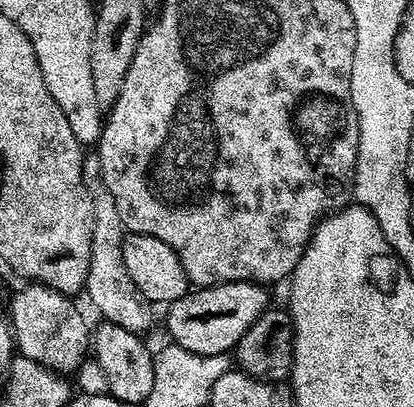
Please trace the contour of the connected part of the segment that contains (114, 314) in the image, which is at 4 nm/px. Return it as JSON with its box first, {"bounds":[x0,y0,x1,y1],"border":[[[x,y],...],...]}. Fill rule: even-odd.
{"bounds":[82,154,152,334],"border":[[[96,154],[85,155],[82,166],[84,182],[92,193],[94,206],[94,234],[90,242],[90,270],[86,274],[86,282],[83,291],[88,292],[88,300],[101,312],[103,319],[109,324],[122,326],[122,330],[130,330],[137,334],[145,334],[152,328],[152,305],[134,286],[130,274],[126,274],[126,262],[122,262],[122,246],[126,229],[120,220],[118,210],[114,206],[114,198],[106,190],[106,186],[100,179],[100,158]]]}

